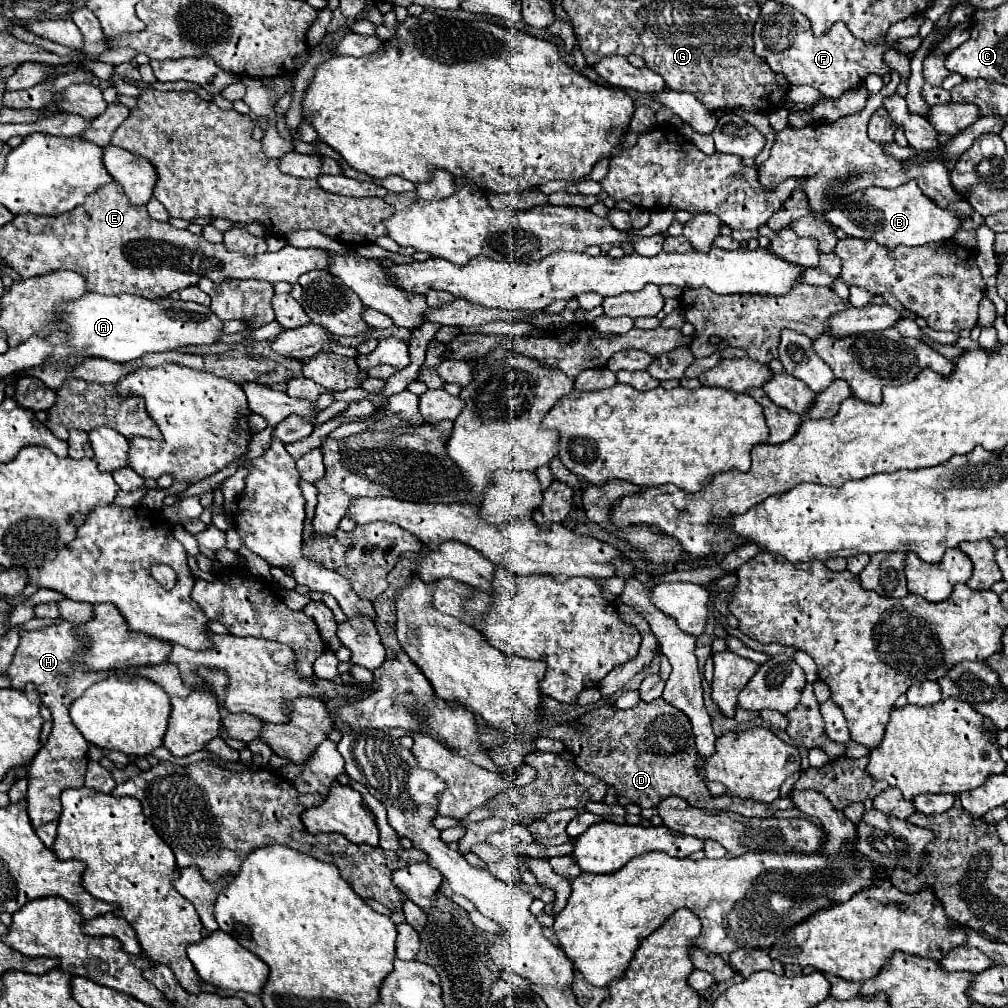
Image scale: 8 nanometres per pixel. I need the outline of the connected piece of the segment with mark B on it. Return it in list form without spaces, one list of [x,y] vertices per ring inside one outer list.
[[[910,180],[898,188],[880,188],[880,186],[870,186],[866,190],[860,190],[860,192],[852,192],[840,200],[836,200],[832,204],[832,208],[828,208],[824,212],[826,220],[836,224],[838,228],[842,228],[848,236],[854,236],[854,238],[872,238],[874,242],[884,242],[884,246],[888,248],[894,248],[898,244],[904,244],[904,246],[922,246],[926,242],[940,242],[940,240],[948,240],[956,234],[958,226],[960,226],[960,220],[956,218],[956,214],[952,214],[950,210],[944,210],[940,208],[934,200],[930,200],[926,194],[920,192],[916,180]]]

